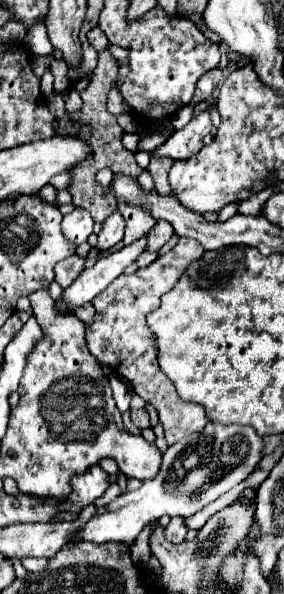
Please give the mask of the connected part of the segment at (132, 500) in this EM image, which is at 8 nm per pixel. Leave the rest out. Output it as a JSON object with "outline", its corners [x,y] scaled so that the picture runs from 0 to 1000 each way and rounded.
{"outline":[[[729,712],[708,729],[673,729],[581,759],[553,803],[511,810],[482,827],[426,830],[384,850],[342,854],[342,864],[306,877],[299,891],[257,904],[250,914],[426,911],[454,918],[482,907],[525,877],[546,877],[574,867],[673,870],[799,830],[813,820],[863,810],[905,790],[919,769],[926,739],[898,729],[891,719]]]}

